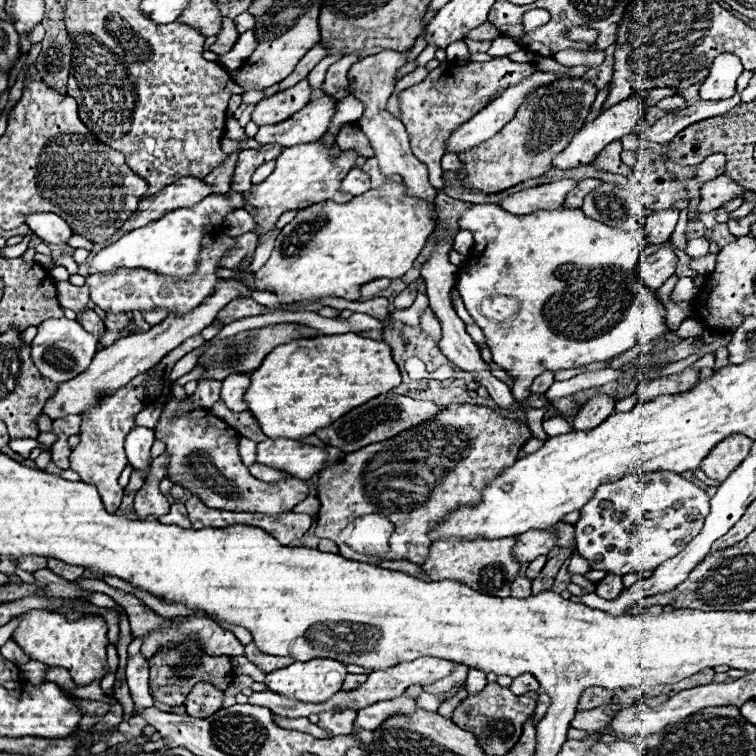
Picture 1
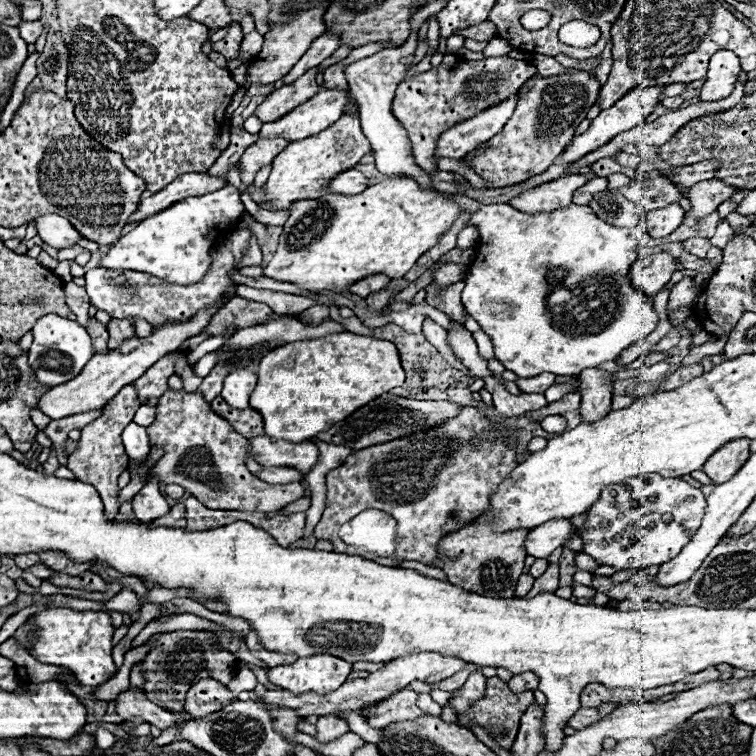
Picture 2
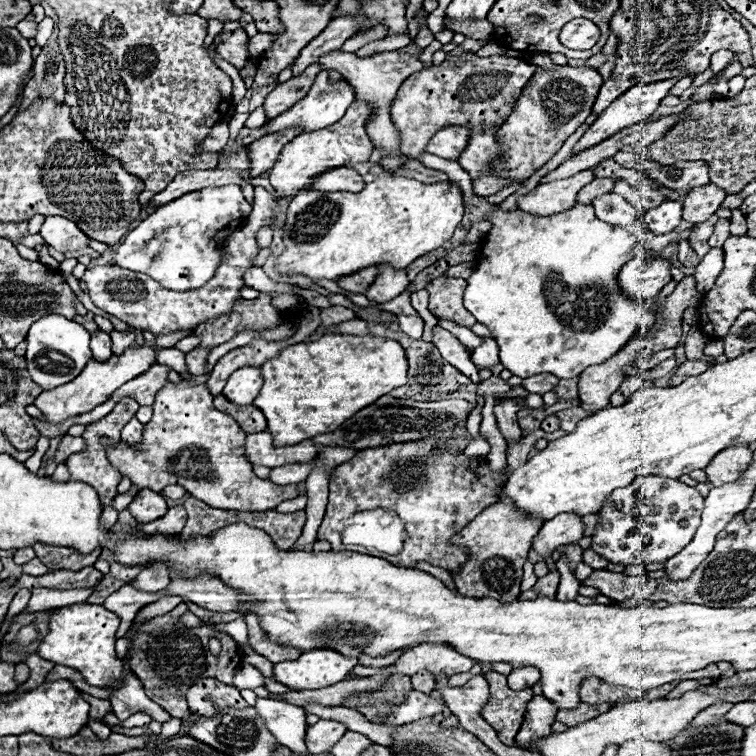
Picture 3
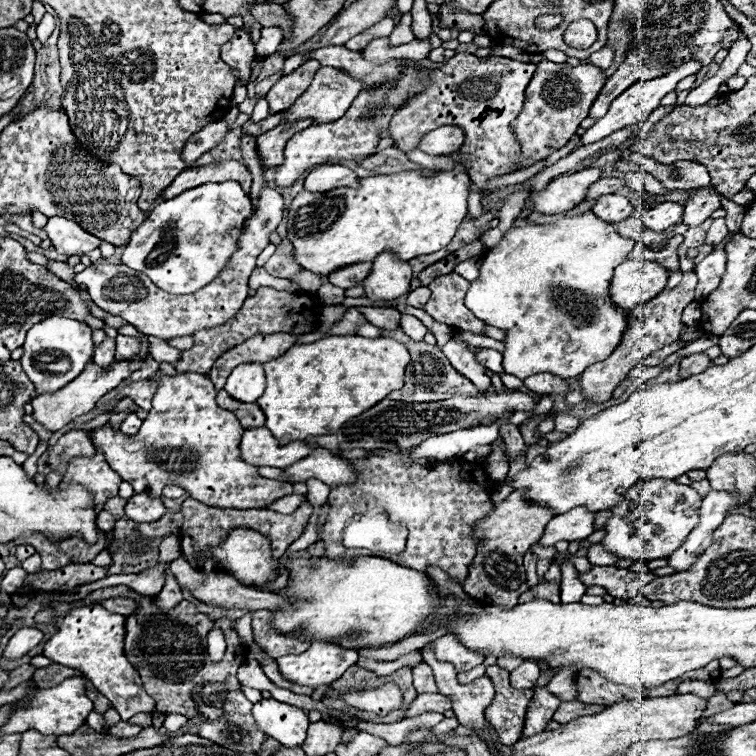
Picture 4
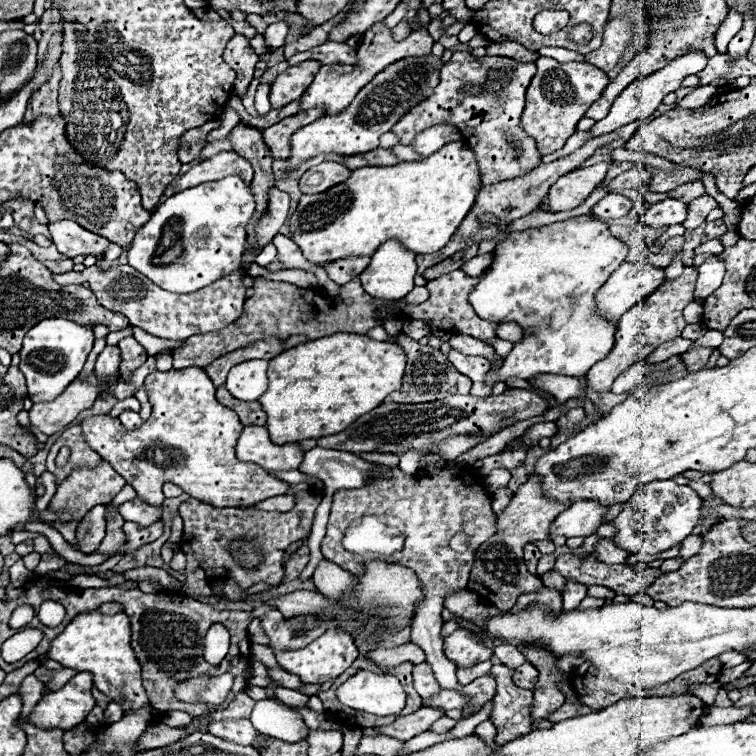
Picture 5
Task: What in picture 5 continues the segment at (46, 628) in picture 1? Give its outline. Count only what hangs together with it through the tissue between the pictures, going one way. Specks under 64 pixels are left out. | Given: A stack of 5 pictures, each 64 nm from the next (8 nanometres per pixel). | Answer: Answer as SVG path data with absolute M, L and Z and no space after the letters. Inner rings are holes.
M92 610L74 616L70 624L66 624L64 632L52 640L46 656L66 668L90 672L94 686L100 692L104 692L112 700L124 700L124 714L132 712L132 708L142 708L148 704L148 696L140 680L140 664L130 648L130 620L124 612L106 616L98 610Z

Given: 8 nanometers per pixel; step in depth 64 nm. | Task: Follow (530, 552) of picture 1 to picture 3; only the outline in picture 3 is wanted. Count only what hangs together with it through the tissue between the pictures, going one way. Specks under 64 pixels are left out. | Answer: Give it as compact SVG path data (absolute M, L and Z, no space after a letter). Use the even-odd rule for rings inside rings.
M558 514L552 520L546 520L540 528L540 534L536 536L536 540L532 542L532 550L545 558L550 571L556 571L556 563L551 558L552 552L558 546L566 546L566 544L574 544L576 540L580 540L584 526L580 522L578 514Z

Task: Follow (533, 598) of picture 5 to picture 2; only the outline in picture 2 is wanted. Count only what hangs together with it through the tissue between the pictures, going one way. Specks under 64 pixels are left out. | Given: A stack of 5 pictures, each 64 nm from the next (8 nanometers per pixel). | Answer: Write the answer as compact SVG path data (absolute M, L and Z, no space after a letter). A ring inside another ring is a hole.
M550 562L546 572L536 578L528 596L536 596L542 592L556 592L556 588L558 588L558 562Z

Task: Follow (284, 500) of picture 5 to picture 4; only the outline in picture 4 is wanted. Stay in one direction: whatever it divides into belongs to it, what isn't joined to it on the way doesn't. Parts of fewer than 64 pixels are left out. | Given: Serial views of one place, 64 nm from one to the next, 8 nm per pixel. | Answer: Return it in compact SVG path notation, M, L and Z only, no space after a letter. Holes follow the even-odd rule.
M292 494L292 496L284 496L284 498L276 500L276 502L272 502L268 508L270 508L270 510L276 510L276 512L280 512L280 514L288 514L288 512L296 510L304 500L306 500L306 498L300 496L300 494Z

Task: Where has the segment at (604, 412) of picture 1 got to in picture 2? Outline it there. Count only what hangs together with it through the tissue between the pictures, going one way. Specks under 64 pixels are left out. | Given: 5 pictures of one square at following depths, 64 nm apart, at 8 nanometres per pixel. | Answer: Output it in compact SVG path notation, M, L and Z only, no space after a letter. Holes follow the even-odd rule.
M586 368L582 374L582 406L580 406L580 418L582 422L588 420L600 420L604 412L612 410L612 380L606 380L610 374L598 368Z

